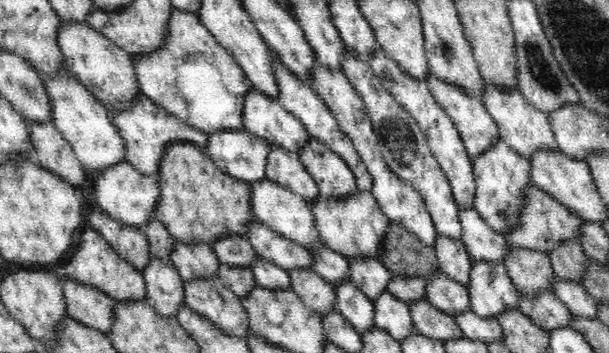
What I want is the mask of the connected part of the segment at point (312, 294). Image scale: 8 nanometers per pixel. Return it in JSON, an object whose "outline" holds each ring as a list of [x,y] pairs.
{"outline":[[[310,270],[288,272],[292,289],[300,296],[306,307],[316,313],[328,315],[336,309],[336,290],[331,283]]]}

